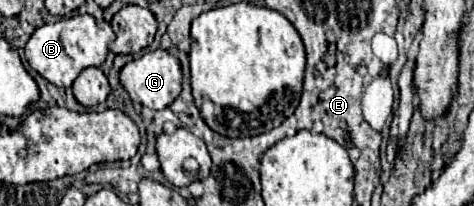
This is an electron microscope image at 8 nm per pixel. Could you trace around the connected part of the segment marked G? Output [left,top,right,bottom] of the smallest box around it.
[120,48,182,110]

